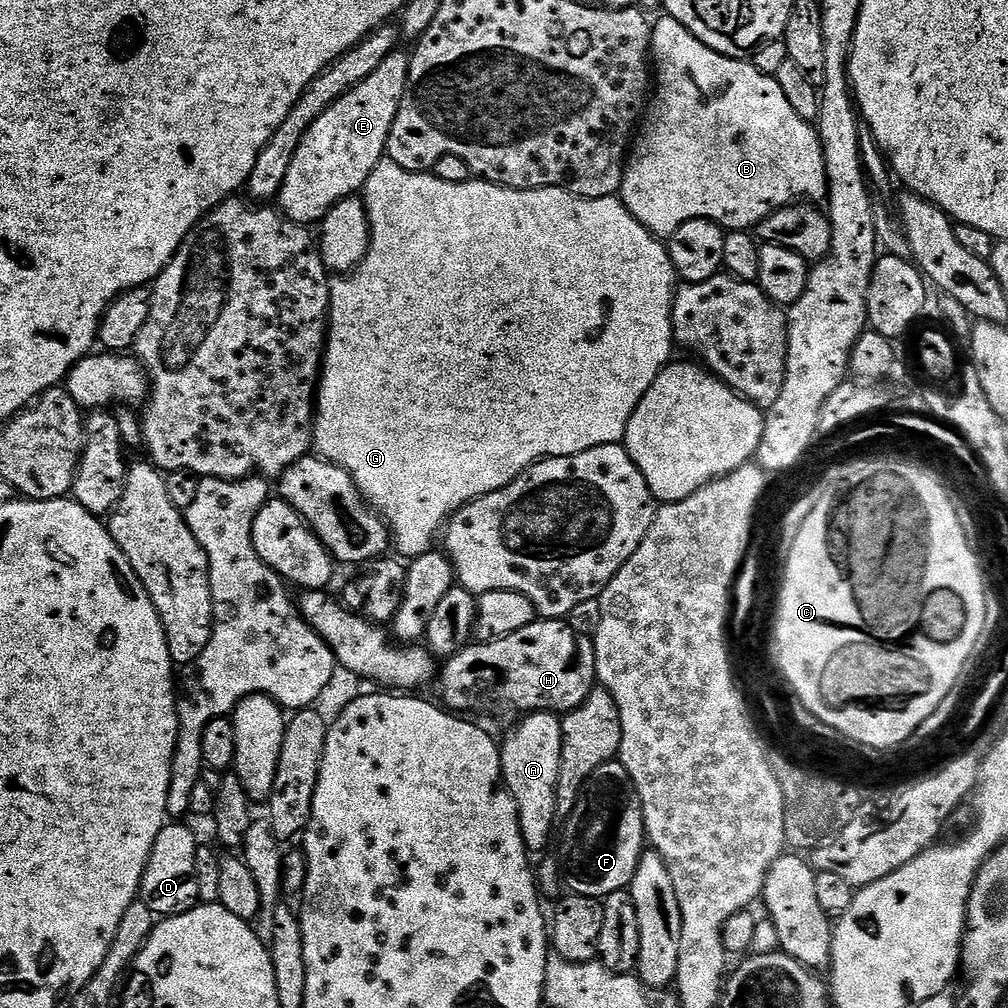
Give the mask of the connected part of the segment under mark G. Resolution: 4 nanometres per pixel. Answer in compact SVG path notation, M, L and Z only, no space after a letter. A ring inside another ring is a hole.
M387 158L380 161L380 165L370 174L370 178L364 183L362 193L364 209L368 212L368 249L358 267L353 268L347 274L340 274L331 281L330 298L328 299L328 338L324 345L324 362L320 373L320 383L316 393L314 405L314 448L323 459L336 464L342 470L352 475L352 481L356 483L358 490L363 494L369 508L376 509L384 517L391 543L394 548L401 552L404 558L421 556L433 551L436 535L441 535L442 529L456 515L459 508L465 508L491 492L500 492L514 478L518 478L531 464L538 460L549 460L555 456L573 456L582 454L594 446L603 444L621 443L626 434L626 426L646 390L658 378L658 374L673 359L672 348L672 298L678 287L676 268L667 247L657 237L653 236L647 228L642 227L637 220L626 210L624 201L616 196L607 196L597 200L581 200L579 196L572 196L561 188L503 188L500 184L490 184L479 178L469 178L466 182L455 184L454 182L442 182L431 174L413 174L407 172L402 166L398 166Z

